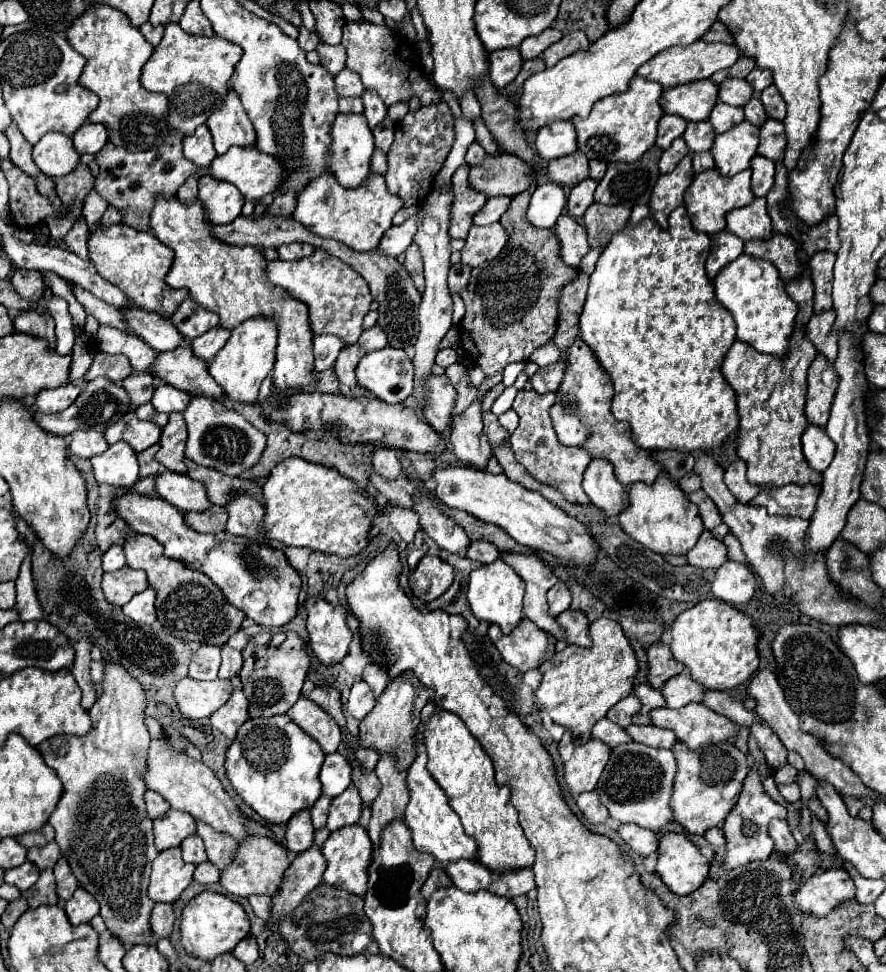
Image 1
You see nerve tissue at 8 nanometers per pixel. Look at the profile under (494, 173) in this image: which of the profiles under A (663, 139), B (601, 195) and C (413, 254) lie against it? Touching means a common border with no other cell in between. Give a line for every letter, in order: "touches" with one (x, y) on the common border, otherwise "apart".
A: apart
B: apart
C: apart

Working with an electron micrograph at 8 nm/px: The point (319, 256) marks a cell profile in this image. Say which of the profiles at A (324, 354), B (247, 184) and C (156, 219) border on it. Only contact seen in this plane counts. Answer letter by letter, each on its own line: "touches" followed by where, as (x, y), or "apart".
A: touches (331, 334)
B: apart
C: touches (292, 295)

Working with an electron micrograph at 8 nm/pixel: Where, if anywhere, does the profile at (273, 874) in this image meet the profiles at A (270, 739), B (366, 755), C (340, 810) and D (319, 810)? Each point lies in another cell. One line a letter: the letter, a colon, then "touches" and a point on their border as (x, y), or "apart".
A: touches (287, 849)
B: apart
C: apart
D: apart

